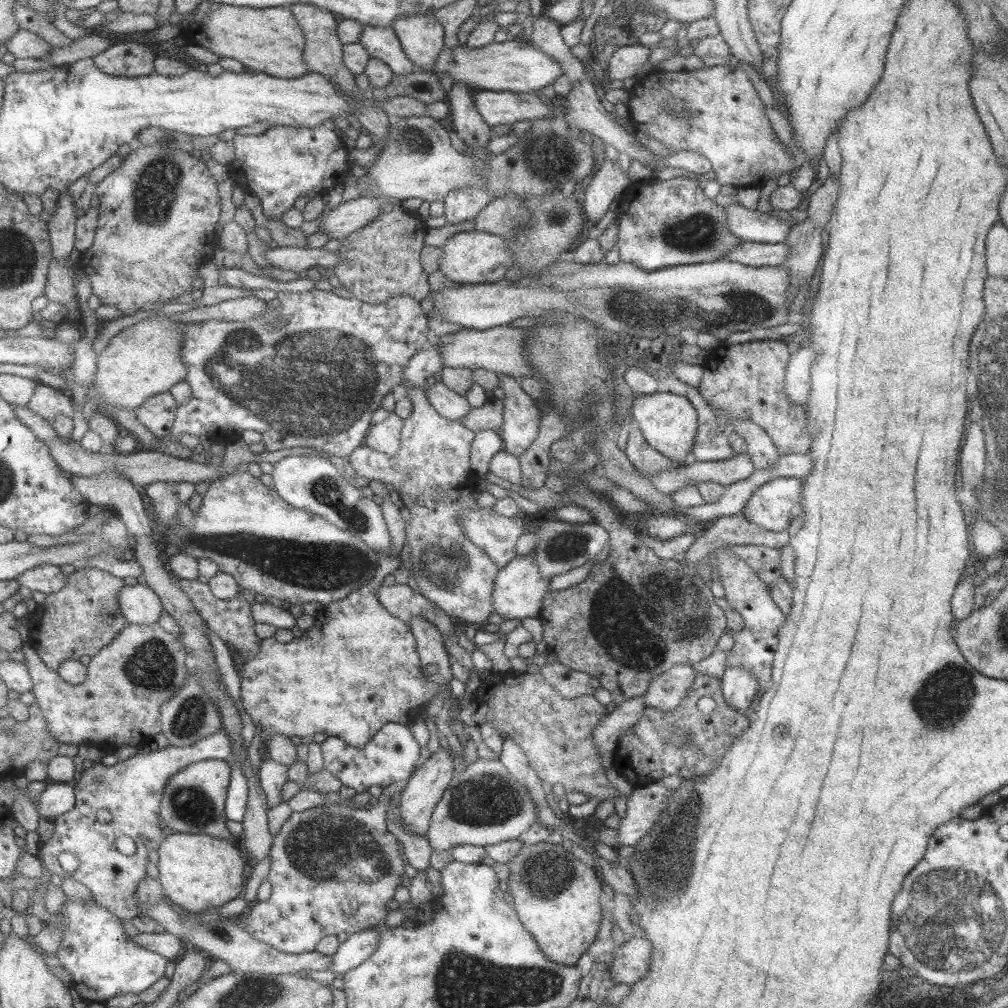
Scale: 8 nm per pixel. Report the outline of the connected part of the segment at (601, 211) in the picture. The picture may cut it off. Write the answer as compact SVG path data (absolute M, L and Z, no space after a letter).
M608 159L601 162L599 169L591 174L591 180L583 194L583 218L593 226L601 220L608 211L609 203L616 200L627 187L630 186L627 175L623 173L617 163L610 163Z

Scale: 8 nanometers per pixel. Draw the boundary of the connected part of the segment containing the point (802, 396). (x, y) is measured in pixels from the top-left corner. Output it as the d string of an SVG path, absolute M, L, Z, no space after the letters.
M812 346L792 349L784 372L785 392L795 406L807 403L811 393L810 372L815 362L816 350Z

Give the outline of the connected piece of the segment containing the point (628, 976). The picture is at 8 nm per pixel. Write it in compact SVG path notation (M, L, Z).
M639 934L628 938L623 945L615 946L610 953L615 957L607 964L613 982L633 984L636 980L641 980L648 973L651 953L651 943Z

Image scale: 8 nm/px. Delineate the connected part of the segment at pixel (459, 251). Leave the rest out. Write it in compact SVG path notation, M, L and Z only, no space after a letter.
M475 229L451 235L442 246L442 255L438 262L438 270L445 278L461 284L497 282L504 277L505 271L511 266L512 250L506 247L504 238Z

